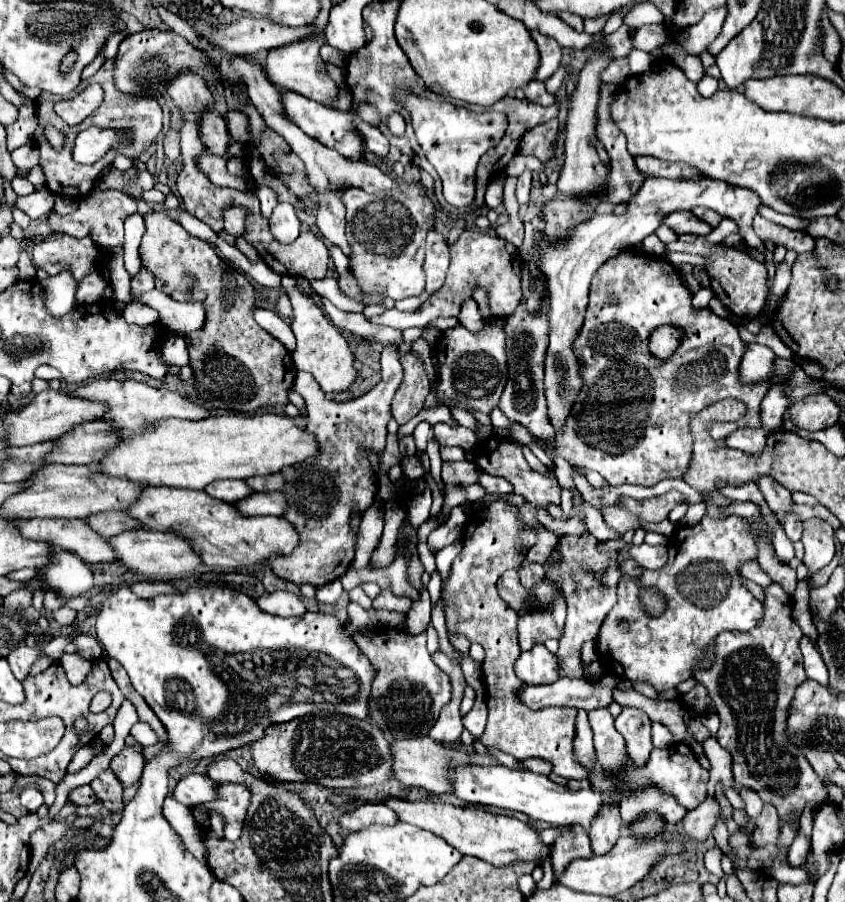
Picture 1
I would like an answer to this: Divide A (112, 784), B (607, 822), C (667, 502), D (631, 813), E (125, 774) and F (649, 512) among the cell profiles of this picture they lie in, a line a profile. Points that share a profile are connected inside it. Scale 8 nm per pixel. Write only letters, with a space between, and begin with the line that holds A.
A
B
C F
D
E

